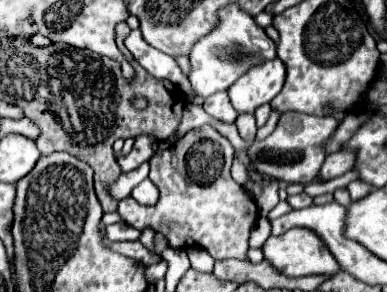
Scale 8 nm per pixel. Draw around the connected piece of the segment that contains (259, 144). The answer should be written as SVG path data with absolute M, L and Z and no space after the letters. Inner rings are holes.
M284 112L278 120L276 130L264 140L254 140L248 148L248 156L258 168L258 172L268 174L280 182L292 184L308 184L316 180L316 172L320 172L320 164L324 162L322 144L336 130L338 122L326 116L310 116L300 112Z

